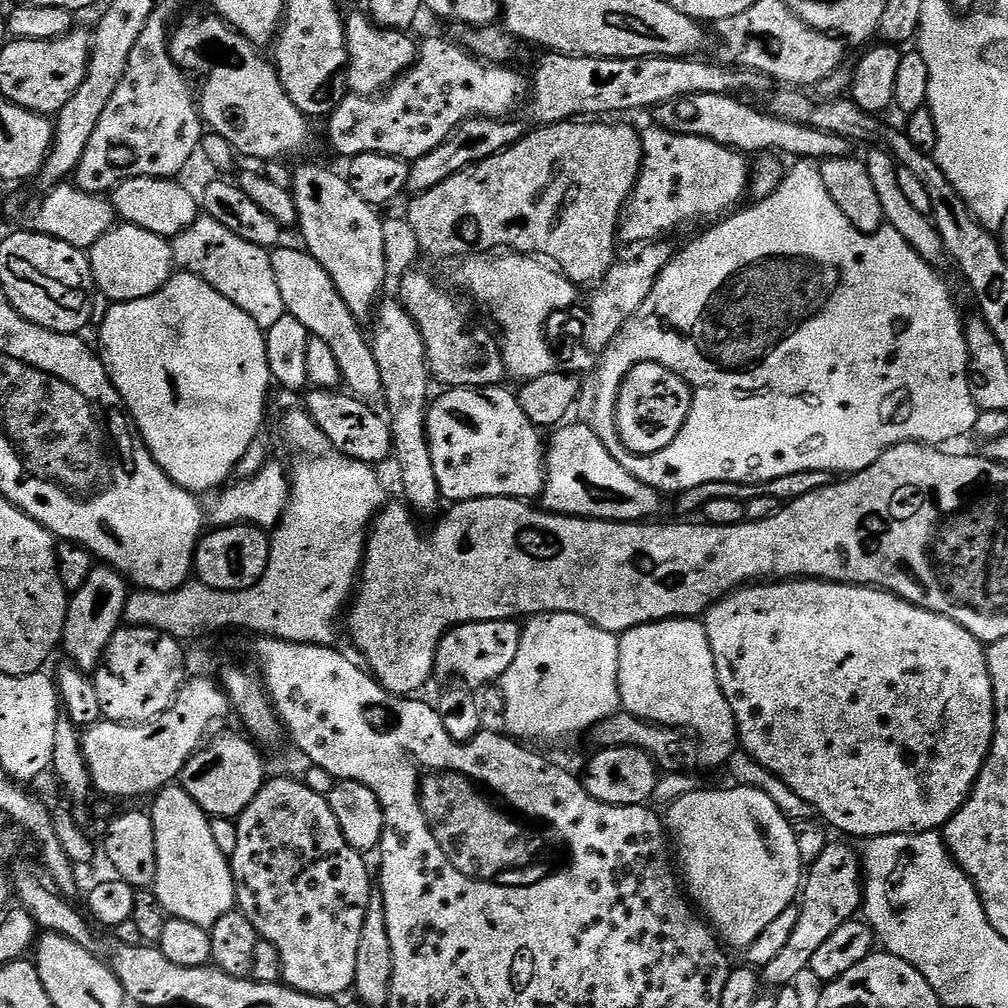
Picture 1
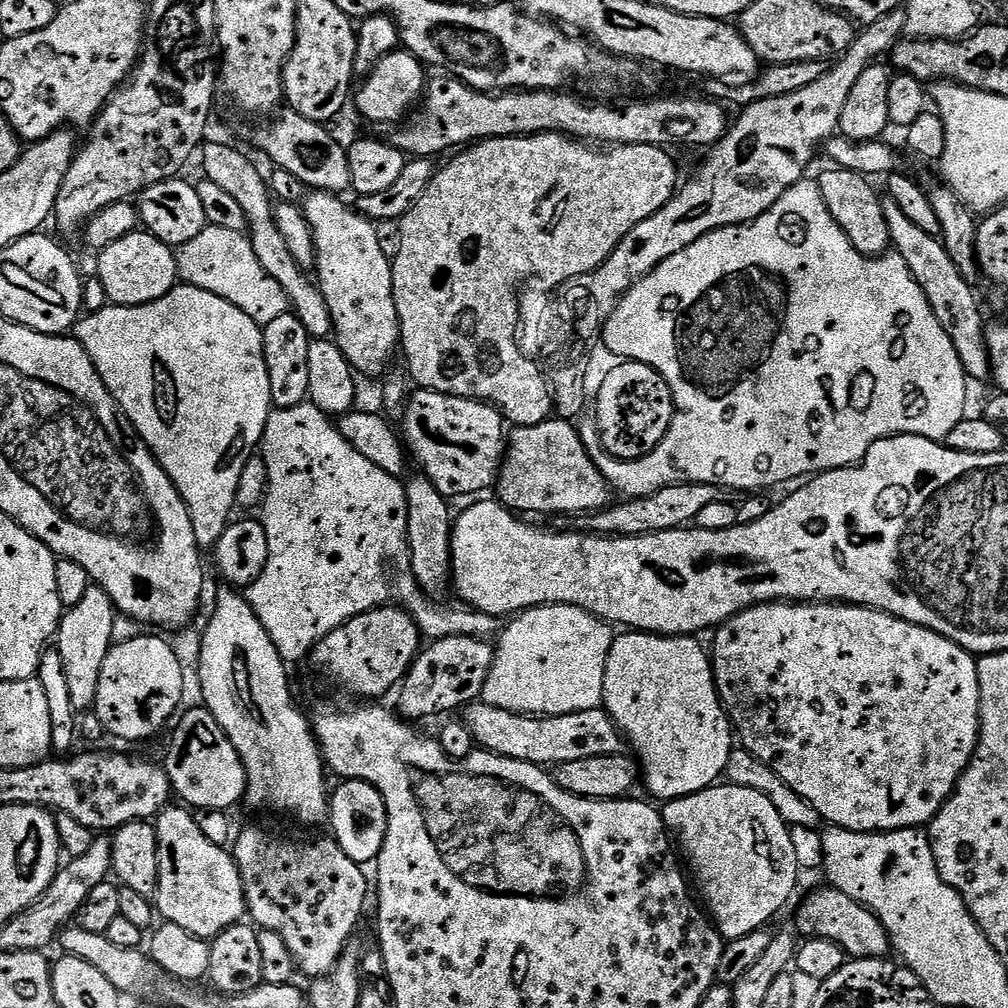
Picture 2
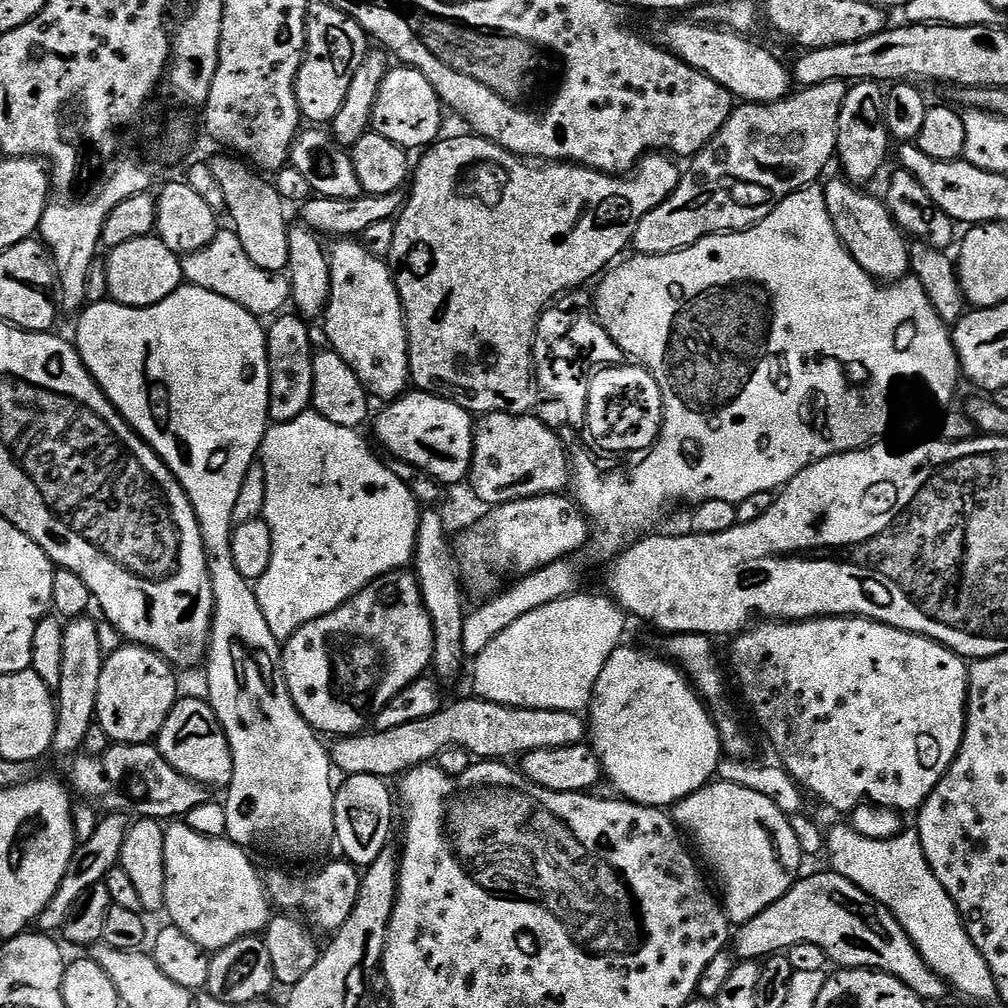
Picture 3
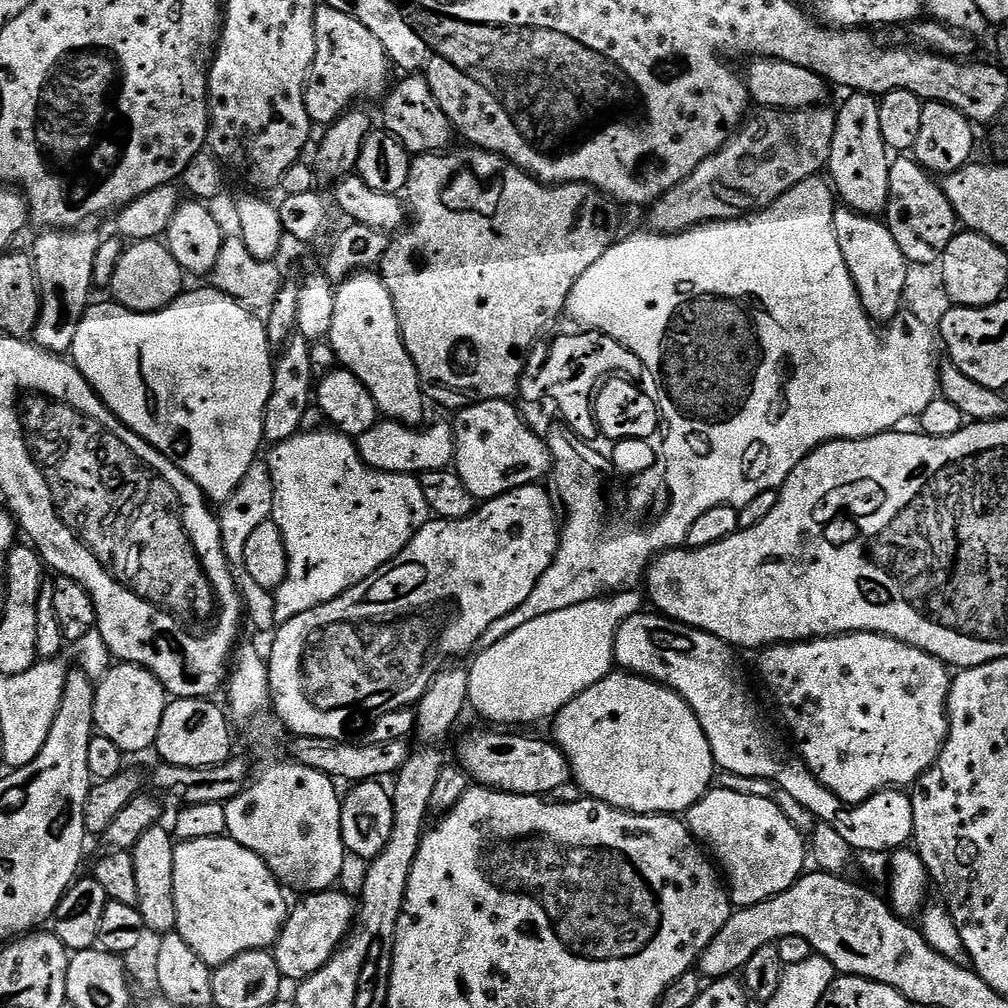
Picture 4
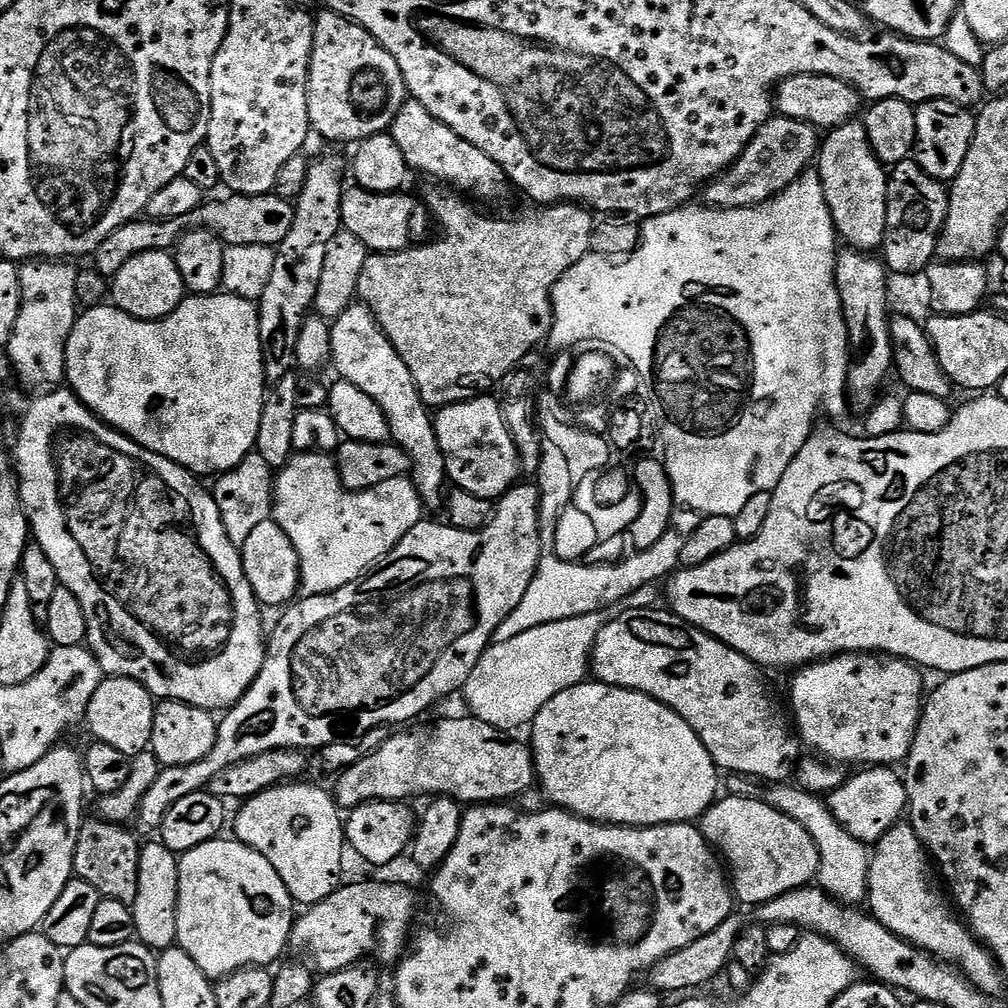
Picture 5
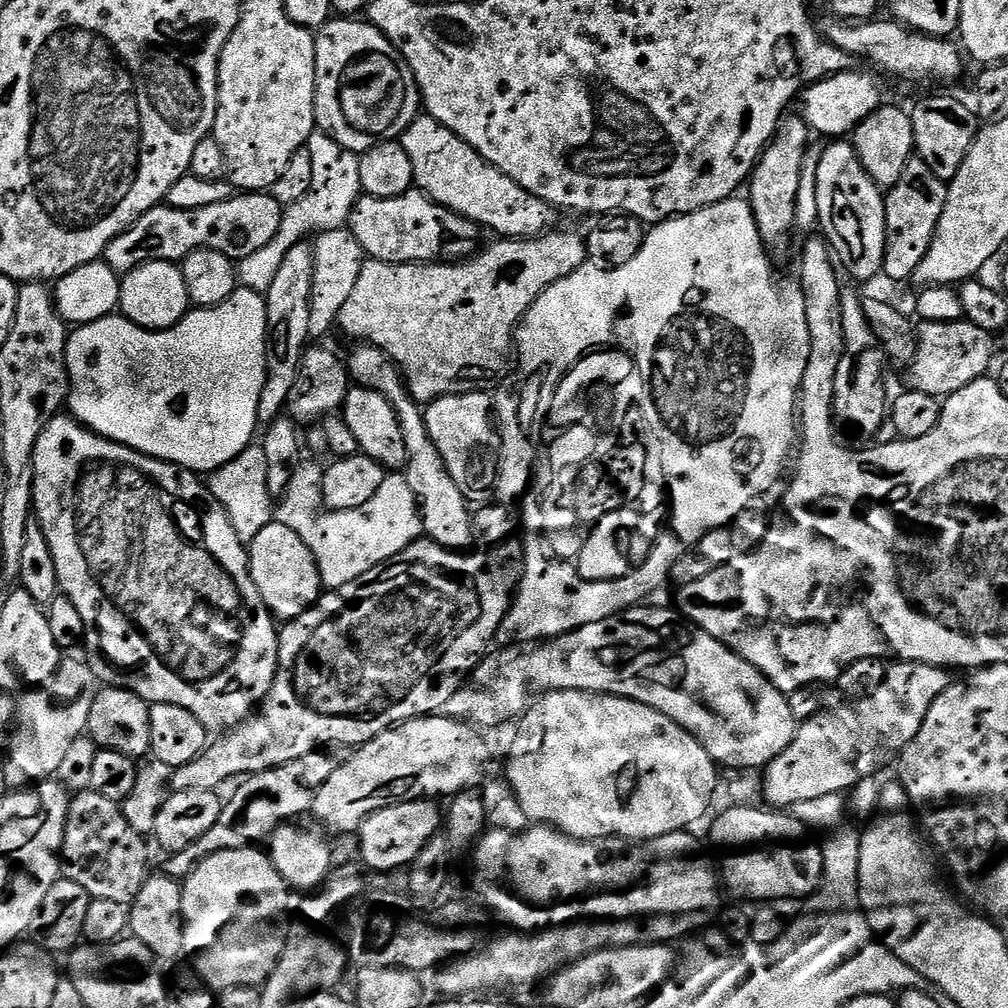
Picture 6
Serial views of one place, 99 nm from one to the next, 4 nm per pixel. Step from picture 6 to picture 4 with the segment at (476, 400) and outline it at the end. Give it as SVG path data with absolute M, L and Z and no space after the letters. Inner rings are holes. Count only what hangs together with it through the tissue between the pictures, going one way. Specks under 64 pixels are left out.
M511 399L481 400L478 404L459 409L455 413L456 420L451 421L452 437L456 443L454 471L466 486L468 493L476 497L477 501L487 502L510 490L518 490L527 484L543 481L552 467L547 443L528 428L527 422L520 416L519 407L512 403Z

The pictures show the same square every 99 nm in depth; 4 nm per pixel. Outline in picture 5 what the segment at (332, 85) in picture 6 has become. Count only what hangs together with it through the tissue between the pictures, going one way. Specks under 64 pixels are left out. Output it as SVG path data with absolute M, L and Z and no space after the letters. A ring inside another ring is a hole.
M327 10L321 13L314 20L316 29L308 71L308 123L311 131L324 137L325 141L341 140L344 144L351 140L369 140L371 136L387 133L408 96L408 88L404 84L402 70L398 70L398 62L394 62L392 55L362 26Z

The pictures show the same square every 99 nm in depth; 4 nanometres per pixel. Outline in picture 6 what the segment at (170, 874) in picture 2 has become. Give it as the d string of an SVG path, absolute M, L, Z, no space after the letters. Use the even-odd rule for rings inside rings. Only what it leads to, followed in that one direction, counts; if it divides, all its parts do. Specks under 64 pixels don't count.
M249 846L247 848L238 848L236 850L226 850L225 852L216 852L212 856L208 856L205 860L201 860L197 864L196 869L192 871L188 877L183 881L182 887L184 893L182 894L182 914L184 915L184 950L183 955L189 956L192 959L192 964L196 967L196 972L201 981L209 989L223 990L230 986L260 986L268 979L268 976L274 970L274 966L280 960L280 955L284 953L284 946L286 943L285 937L280 937L280 919L288 912L288 895L290 889L284 883L283 878L278 874L278 870L272 865L271 859L267 855L260 853L261 849L256 846Z

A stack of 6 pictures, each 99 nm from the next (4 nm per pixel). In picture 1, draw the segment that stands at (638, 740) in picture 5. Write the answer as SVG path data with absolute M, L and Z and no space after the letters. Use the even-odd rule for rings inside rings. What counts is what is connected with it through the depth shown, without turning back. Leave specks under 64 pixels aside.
M696 618L656 620L623 633L619 642L621 709L649 724L696 732L702 760L708 764L727 765L738 748L736 719L730 710L730 702L726 702L726 694L722 694L710 638L703 623Z

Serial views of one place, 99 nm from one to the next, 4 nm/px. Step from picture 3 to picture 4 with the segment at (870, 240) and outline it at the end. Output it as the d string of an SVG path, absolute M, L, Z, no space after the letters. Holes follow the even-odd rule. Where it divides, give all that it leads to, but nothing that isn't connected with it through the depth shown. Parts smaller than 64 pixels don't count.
M840 206L832 213L832 229L834 230L834 238L838 238L838 250L842 250L846 270L856 287L856 294L865 314L869 320L877 325L887 325L893 318L901 315L903 288L906 286L910 267L908 260L898 250L898 244L894 242L887 223L876 216L864 216L861 212L856 212L850 207Z

